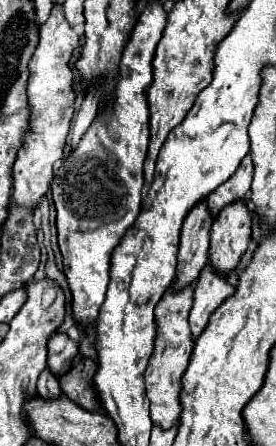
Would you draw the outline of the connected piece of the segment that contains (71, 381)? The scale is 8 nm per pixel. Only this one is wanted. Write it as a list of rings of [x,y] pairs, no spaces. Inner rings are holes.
[[[84,357],[78,365],[74,365],[66,375],[60,377],[62,391],[80,407],[86,411],[100,411],[104,413],[102,403],[98,401],[96,389],[94,389],[94,373],[98,369],[98,363],[90,357]]]

